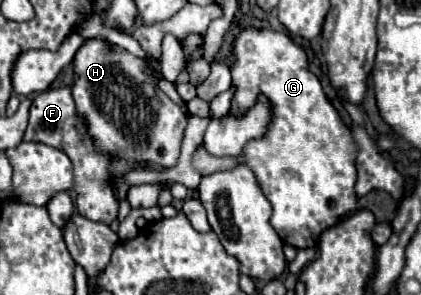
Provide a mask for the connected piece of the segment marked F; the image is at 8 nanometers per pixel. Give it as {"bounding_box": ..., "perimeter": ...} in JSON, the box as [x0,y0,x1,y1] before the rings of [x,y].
{"bounding_box":[23,88,119,224],"perimeter":[[[69,88],[45,90],[45,92],[41,92],[41,94],[37,94],[33,98],[31,108],[29,108],[27,136],[23,136],[23,140],[25,138],[29,142],[43,142],[47,146],[59,148],[59,150],[63,150],[69,156],[69,160],[75,166],[73,168],[75,170],[73,190],[77,194],[75,206],[77,206],[79,214],[83,214],[85,218],[91,218],[93,222],[103,222],[103,224],[111,224],[117,218],[119,204],[117,204],[117,200],[113,196],[111,176],[107,172],[107,168],[109,168],[109,156],[95,152],[91,136],[87,134],[83,122],[75,114],[75,102],[71,98]]]}

